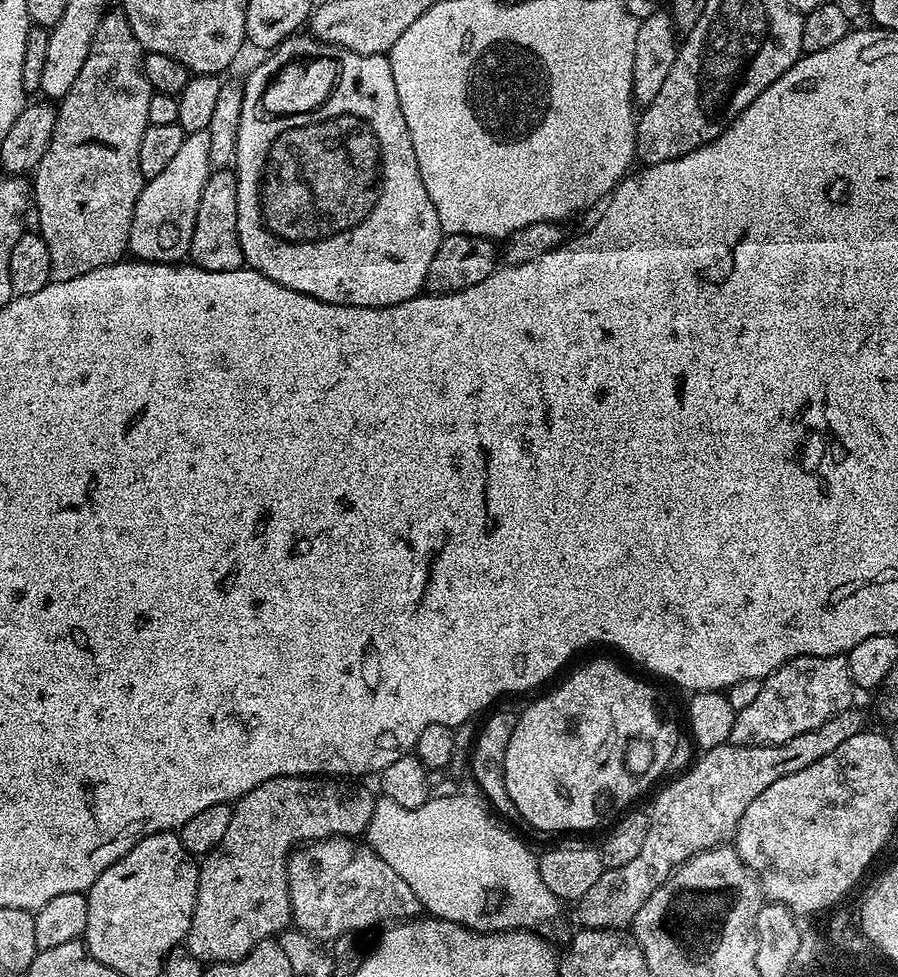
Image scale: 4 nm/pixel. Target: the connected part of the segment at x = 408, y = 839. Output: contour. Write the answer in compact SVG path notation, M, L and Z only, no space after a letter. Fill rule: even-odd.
M444 794L433 795L414 810L406 810L406 806L398 806L398 802L390 802L390 798L381 795L366 833L367 847L373 848L378 858L382 858L382 862L386 862L386 866L394 869L398 878L414 890L421 909L429 917L454 922L476 932L536 930L539 924L554 919L562 908L562 901L546 890L537 853L532 853L506 829L499 828L488 817L489 809L479 799L440 795Z

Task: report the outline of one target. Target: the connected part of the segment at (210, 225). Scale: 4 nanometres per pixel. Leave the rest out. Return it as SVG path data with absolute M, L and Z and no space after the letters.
M231 167L217 168L208 175L202 198L198 202L198 218L194 218L190 260L195 267L211 272L245 267L238 238L238 182Z

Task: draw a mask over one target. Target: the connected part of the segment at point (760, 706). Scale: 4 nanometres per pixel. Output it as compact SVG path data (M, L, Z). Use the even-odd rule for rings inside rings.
M799 656L786 662L760 681L758 698L736 713L734 730L730 730L731 743L738 746L778 746L798 738L798 734L821 728L839 712L853 707L854 685L848 669L848 657Z

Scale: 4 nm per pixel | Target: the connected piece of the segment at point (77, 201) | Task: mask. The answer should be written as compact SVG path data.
M119 10L105 12L98 22L98 30L94 30L90 54L86 54L74 86L59 97L54 134L50 146L46 146L46 154L42 154L42 162L36 167L36 181L30 184L34 216L36 212L40 223L38 231L46 242L46 250L50 250L53 281L78 278L125 259L134 206L146 183L142 170L138 170L138 146L149 126L147 111L152 96L152 87L144 76L142 49L134 38L134 30L130 30L130 22Z

